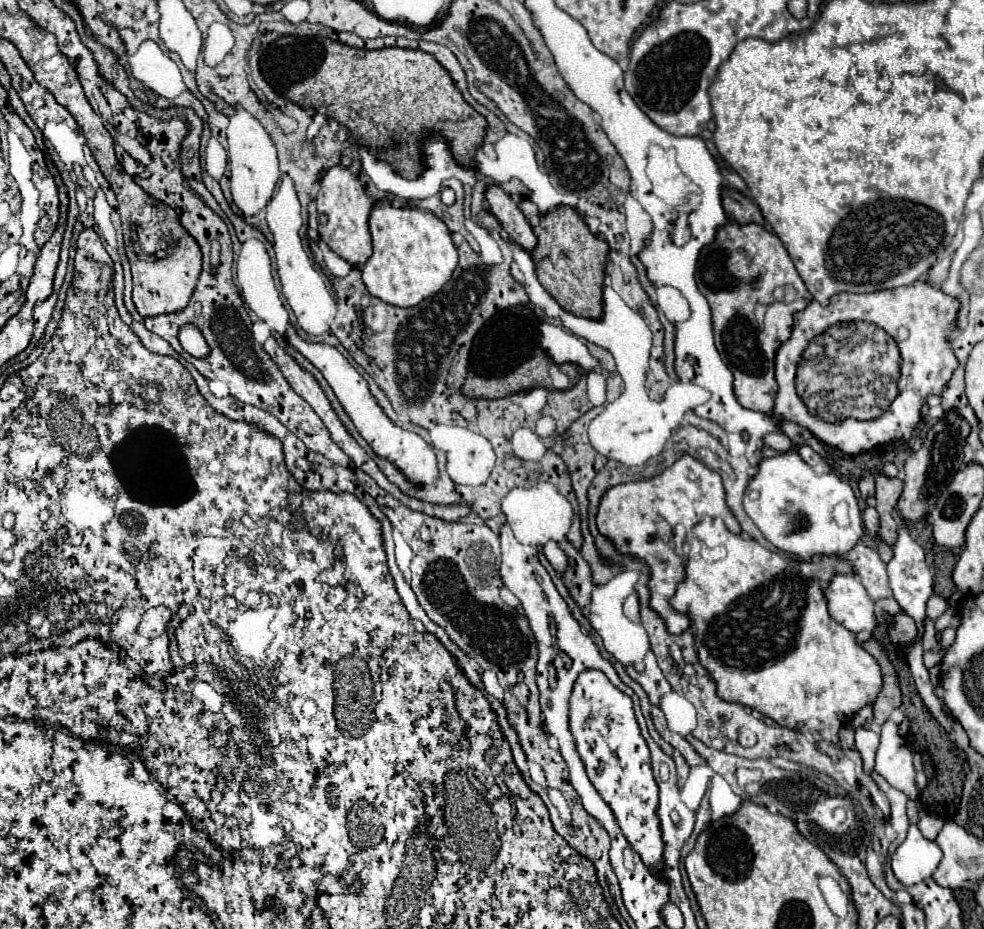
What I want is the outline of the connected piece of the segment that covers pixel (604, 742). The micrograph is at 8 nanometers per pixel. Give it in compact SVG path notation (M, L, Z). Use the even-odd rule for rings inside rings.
M582 671L570 697L570 731L592 785L614 811L628 843L652 871L660 871L664 845L656 819L658 787L650 767L648 745L642 739L634 717L632 699L618 691L602 671Z

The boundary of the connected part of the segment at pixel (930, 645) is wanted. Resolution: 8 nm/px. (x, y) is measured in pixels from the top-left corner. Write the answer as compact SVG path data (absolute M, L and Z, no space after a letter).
M926 619L924 621L924 635L922 635L922 647L926 651L932 651L938 647L938 639L936 639L936 631L934 631L934 621Z

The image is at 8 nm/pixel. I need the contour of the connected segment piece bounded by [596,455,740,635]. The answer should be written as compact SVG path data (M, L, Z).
M682 455L672 467L664 469L660 475L652 479L614 485L600 499L600 507L596 513L598 531L612 541L618 553L636 557L648 565L650 609L664 619L666 629L672 635L682 635L682 631L686 631L690 625L688 617L682 613L676 613L668 603L676 591L676 585L684 579L684 559L676 555L660 538L656 521L664 519L671 526L680 524L690 532L694 523L700 523L702 519L716 518L726 523L728 531L740 533L740 525L736 517L726 507L720 475L690 455Z

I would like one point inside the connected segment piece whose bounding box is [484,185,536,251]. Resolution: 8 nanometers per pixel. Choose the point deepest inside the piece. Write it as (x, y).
(503, 207)

